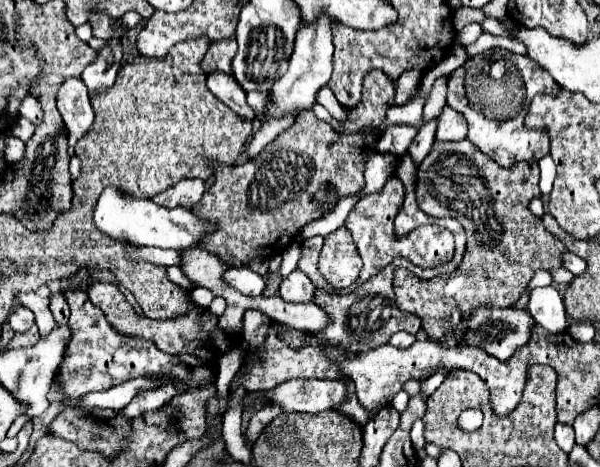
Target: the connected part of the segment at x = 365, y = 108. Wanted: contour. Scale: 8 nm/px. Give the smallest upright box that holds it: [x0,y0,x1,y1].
[342,72,394,132]

